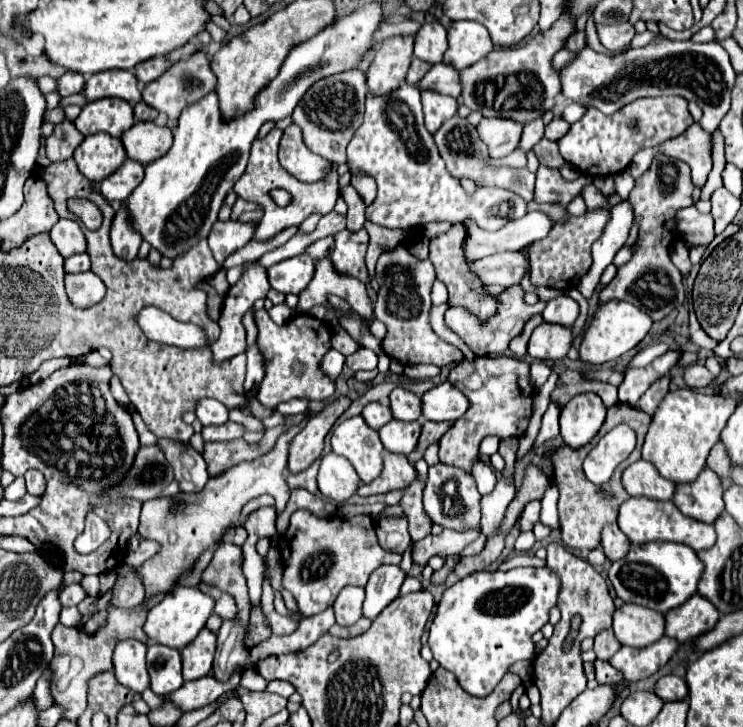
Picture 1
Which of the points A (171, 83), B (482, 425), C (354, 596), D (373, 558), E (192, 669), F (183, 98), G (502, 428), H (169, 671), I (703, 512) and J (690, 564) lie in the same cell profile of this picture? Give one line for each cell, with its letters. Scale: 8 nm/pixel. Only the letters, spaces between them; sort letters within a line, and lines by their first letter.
A F
B G
C
D
E
H
I
J

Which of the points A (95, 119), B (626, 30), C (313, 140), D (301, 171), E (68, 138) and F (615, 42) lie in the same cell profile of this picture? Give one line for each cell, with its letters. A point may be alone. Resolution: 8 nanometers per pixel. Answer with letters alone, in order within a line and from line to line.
A
B F
C
D
E

